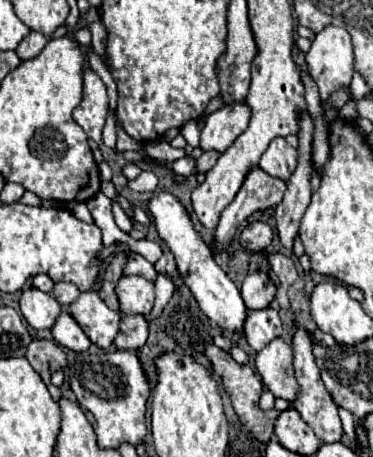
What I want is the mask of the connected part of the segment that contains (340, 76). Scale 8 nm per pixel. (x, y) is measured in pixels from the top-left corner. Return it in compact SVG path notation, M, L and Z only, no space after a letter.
M325 26L307 52L307 68L323 100L339 86L347 86L353 76L351 34L343 26Z

